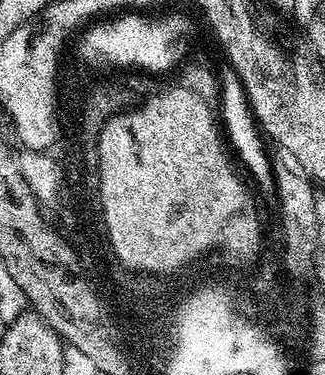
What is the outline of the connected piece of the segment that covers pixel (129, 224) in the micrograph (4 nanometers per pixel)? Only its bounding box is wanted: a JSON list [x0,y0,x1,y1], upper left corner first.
[96,88,240,275]

